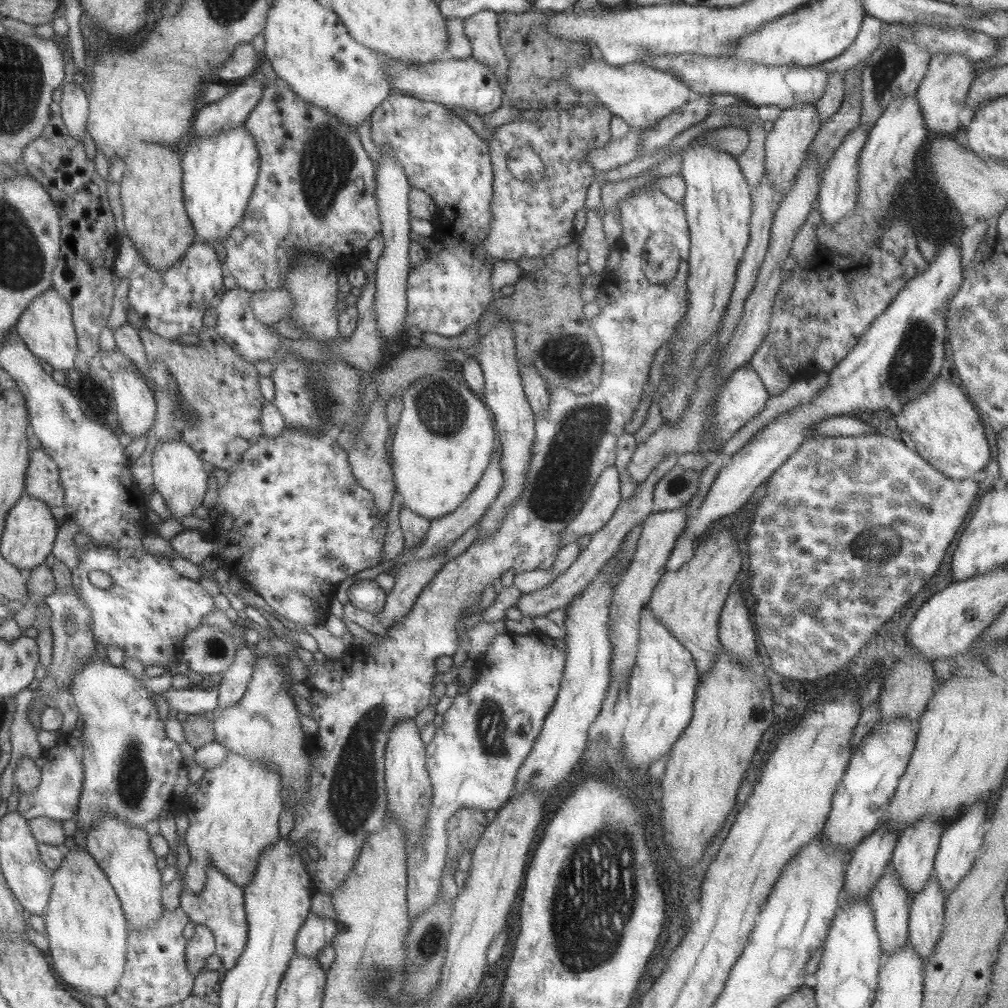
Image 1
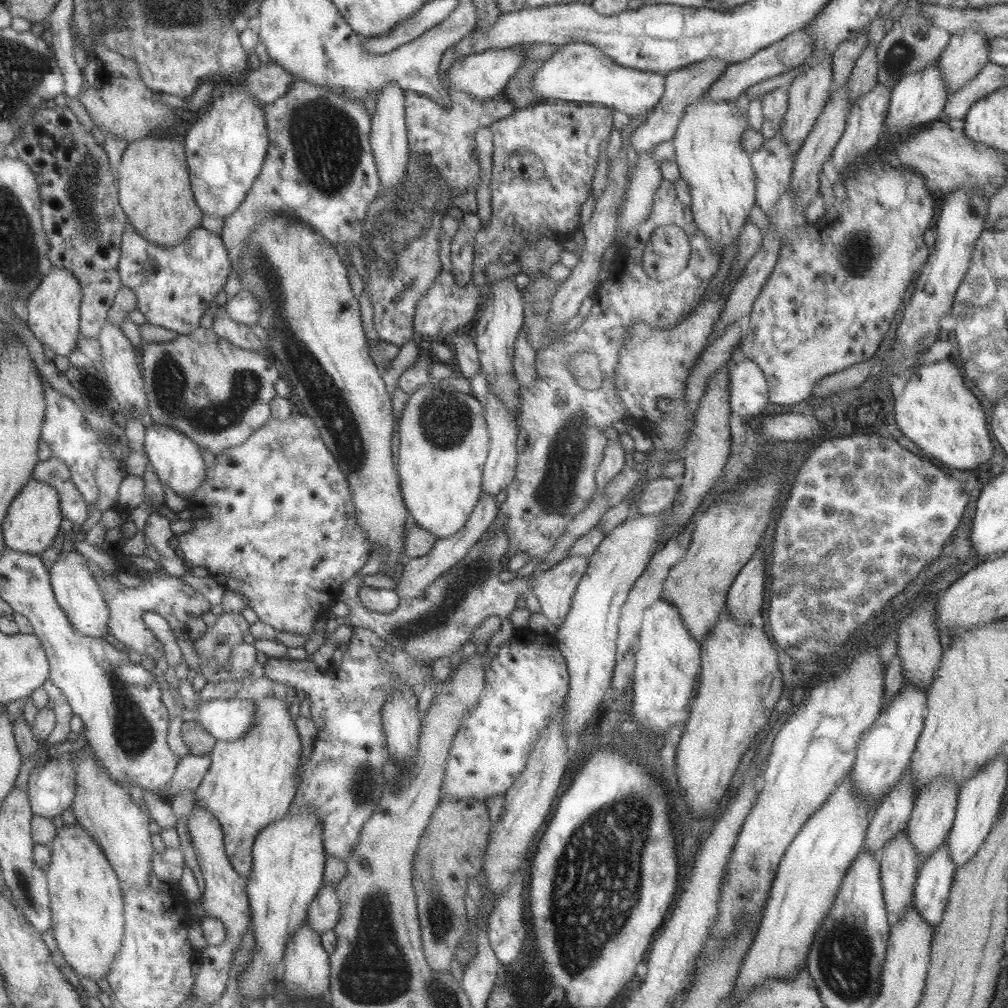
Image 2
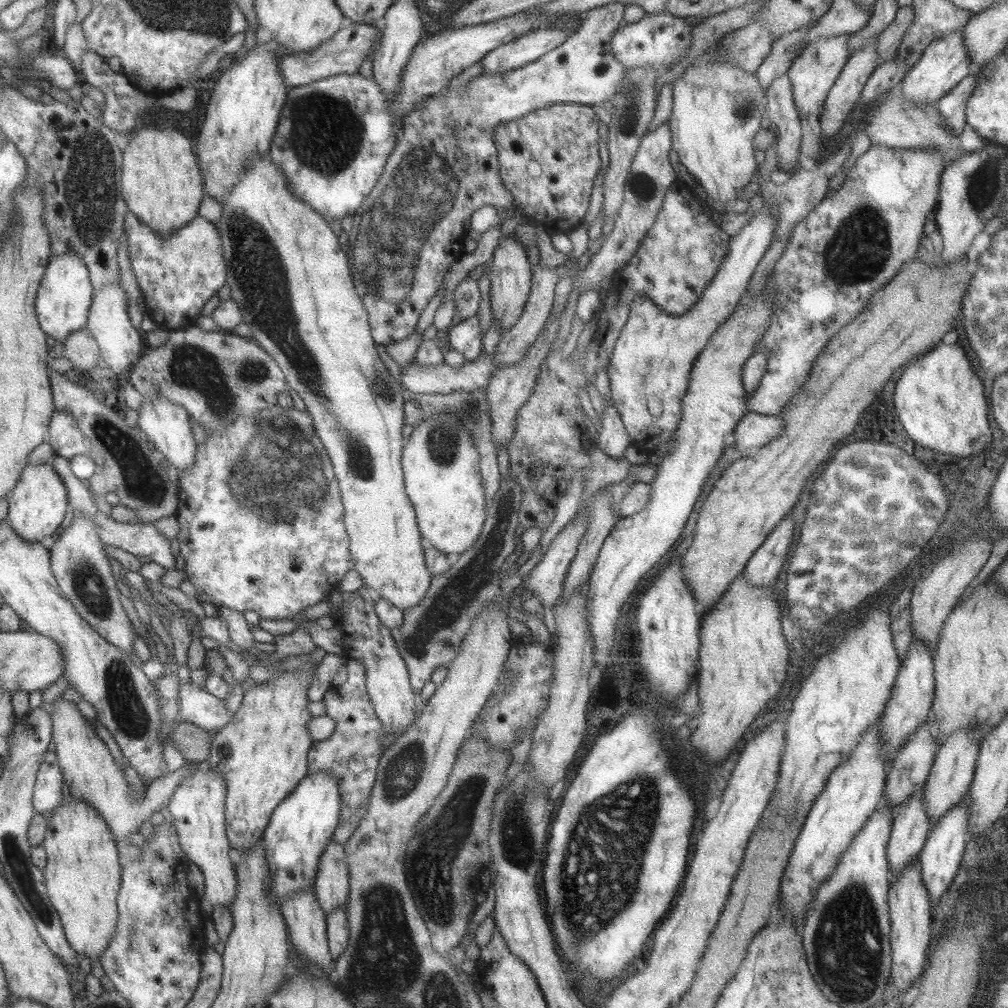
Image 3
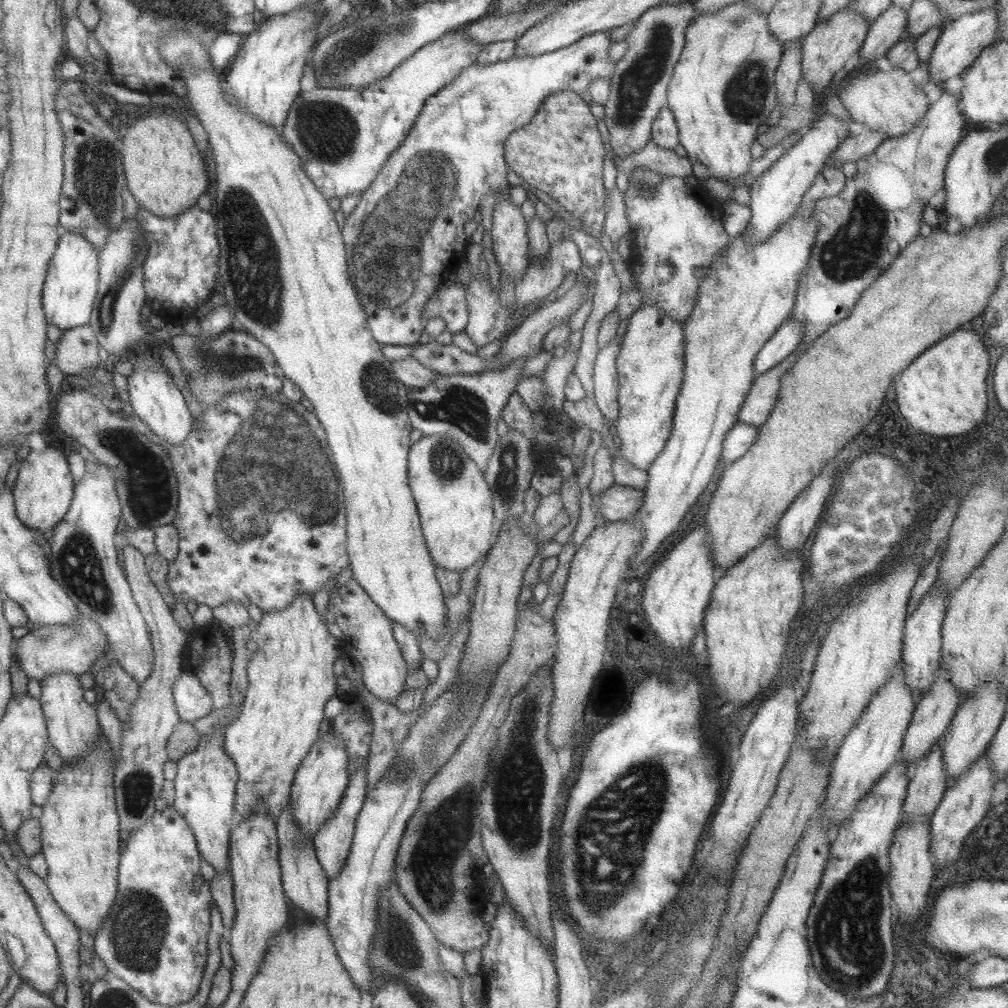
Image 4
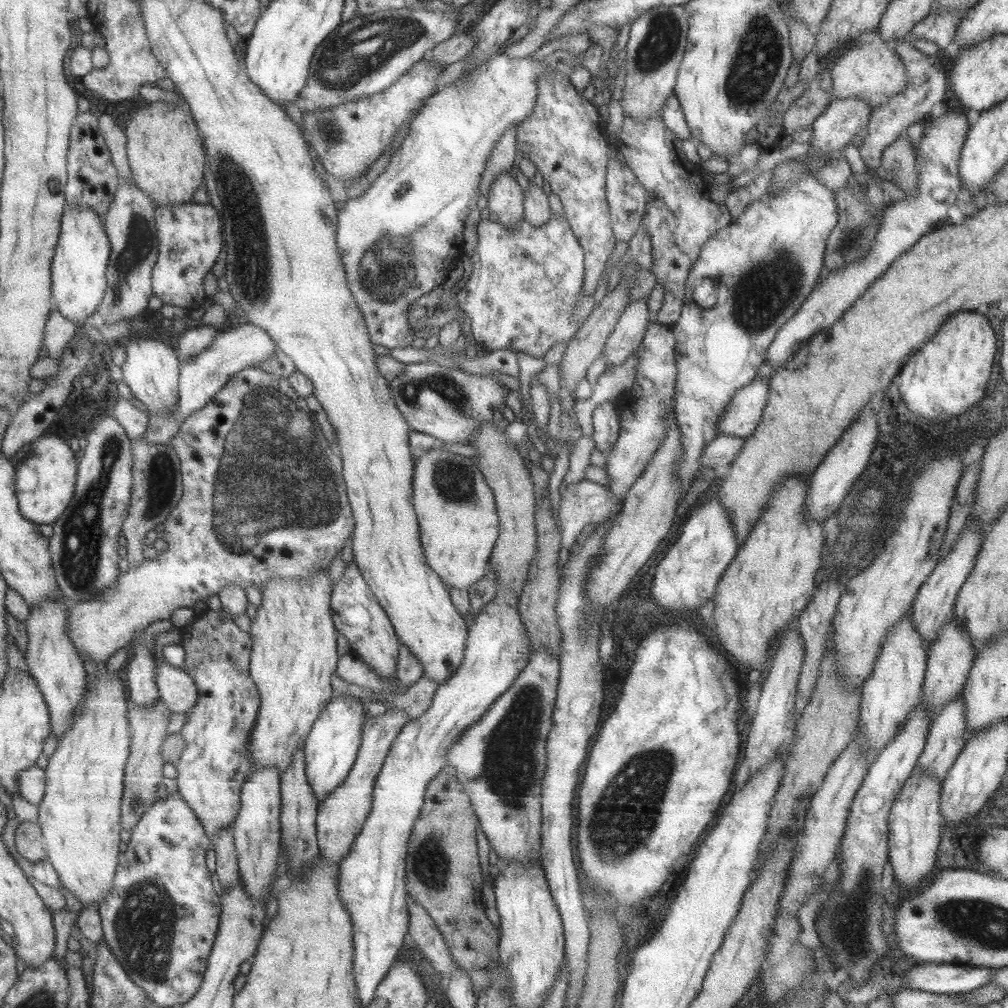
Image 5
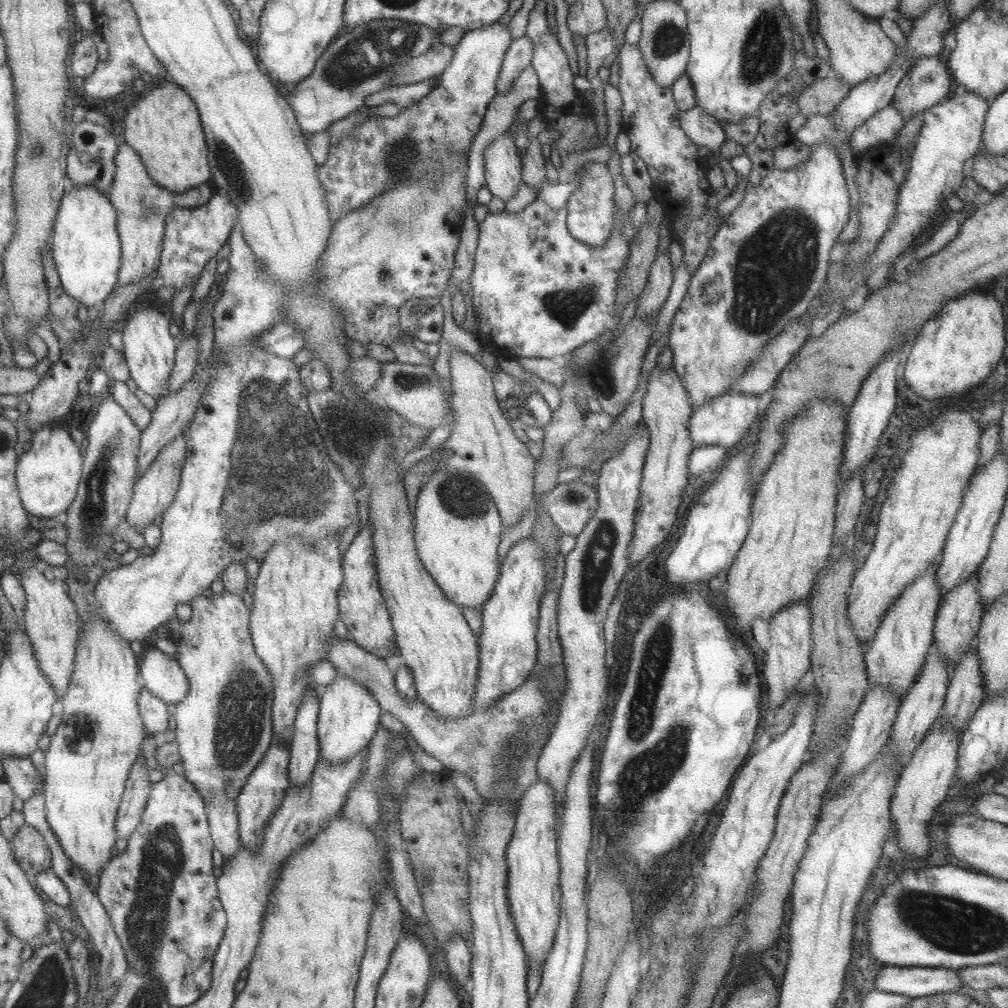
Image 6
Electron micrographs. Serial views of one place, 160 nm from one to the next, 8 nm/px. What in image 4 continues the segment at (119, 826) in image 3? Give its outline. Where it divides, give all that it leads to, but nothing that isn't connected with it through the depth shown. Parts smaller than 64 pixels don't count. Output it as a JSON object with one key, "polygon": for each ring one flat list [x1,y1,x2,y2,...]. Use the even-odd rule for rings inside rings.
{"polygon":[[52,672,39,682,41,695,38,701,45,717,48,741,50,746,57,750,64,764,76,758,83,758,84,754,96,744,100,733,95,709,83,699,81,695,83,689,77,677,79,675,70,672]]}

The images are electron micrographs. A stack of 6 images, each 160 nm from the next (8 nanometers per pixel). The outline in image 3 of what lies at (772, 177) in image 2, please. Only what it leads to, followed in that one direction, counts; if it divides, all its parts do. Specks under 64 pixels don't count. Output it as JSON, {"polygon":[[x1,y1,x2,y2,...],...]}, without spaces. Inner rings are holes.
{"polygon":[[786,74,769,85,764,92,766,98,765,116,769,118,771,124,775,124,777,130,776,168,783,172,794,173,798,166,799,158,799,119,795,108,791,85]]}

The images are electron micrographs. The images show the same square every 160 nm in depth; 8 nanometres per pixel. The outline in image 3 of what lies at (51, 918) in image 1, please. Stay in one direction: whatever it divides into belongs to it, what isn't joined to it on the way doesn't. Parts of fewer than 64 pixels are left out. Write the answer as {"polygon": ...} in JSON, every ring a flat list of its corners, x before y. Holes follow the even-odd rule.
{"polygon":[[70,796,50,813,52,814,47,820,45,837,40,845,46,854,46,866,42,870,46,892,59,917,64,937,75,955,83,954,90,961,98,961,103,948,113,936,118,917,116,899,121,881,121,866,118,864,116,843,98,810,84,800]]}

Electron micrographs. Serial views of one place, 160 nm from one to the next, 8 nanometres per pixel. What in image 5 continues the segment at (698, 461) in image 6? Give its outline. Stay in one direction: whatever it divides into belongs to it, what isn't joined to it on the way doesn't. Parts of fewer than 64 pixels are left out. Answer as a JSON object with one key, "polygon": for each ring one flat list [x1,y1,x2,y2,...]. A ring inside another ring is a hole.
{"polygon":[[718,434,704,446,700,463,712,468,717,465,729,465,739,454,743,443,744,440,738,436]]}

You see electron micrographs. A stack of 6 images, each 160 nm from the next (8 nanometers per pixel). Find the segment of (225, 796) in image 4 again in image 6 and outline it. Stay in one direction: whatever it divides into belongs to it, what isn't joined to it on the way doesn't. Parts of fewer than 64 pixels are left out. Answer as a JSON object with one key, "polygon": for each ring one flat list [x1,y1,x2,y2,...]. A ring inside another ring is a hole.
{"polygon":[[226,590,219,596,213,595,212,598,206,598,204,595,195,597,190,602,192,613,188,622,182,622,173,619,174,625,169,627,169,638,175,643,176,661,183,669,184,675,187,679,188,691,183,697,183,700,176,705,176,711,173,713,172,727,174,729,175,742,178,746,178,753,180,754,180,763,183,766,183,776,191,782,191,786,199,793,199,796,205,803,214,796,226,796,229,799,235,799,239,794,240,788,246,783,247,777,251,771,259,764,263,758,268,746,273,742,272,737,272,720,270,717,270,710,272,707,272,682,269,673,261,659,254,653,254,646,249,632,249,613,247,607,243,605,241,595,231,594]]}

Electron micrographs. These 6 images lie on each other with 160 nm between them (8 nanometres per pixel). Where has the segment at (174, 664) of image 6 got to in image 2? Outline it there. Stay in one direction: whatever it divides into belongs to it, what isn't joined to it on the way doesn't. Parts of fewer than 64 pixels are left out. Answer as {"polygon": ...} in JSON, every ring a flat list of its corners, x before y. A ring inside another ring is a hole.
{"polygon":[[255,699,198,700,195,712,183,709,182,721,197,721,216,740,231,742,245,734,256,721]]}

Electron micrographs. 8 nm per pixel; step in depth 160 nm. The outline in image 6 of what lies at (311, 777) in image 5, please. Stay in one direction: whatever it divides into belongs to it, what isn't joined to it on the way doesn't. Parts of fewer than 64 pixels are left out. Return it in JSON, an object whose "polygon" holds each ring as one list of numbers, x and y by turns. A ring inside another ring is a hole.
{"polygon":[[338,672,331,684,320,689,318,696,316,739,319,759,335,766,364,750,380,725,380,714,382,710,374,696,362,684,357,684,356,680]]}

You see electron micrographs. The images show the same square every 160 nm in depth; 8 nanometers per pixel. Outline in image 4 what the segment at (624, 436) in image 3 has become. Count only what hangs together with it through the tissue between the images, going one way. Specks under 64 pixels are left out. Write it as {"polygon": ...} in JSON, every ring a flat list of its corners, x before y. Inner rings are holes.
{"polygon":[[623,335,621,339,613,339,603,349,598,350,592,373,595,404,601,415,609,421,616,421,618,416,615,358,622,340]]}

